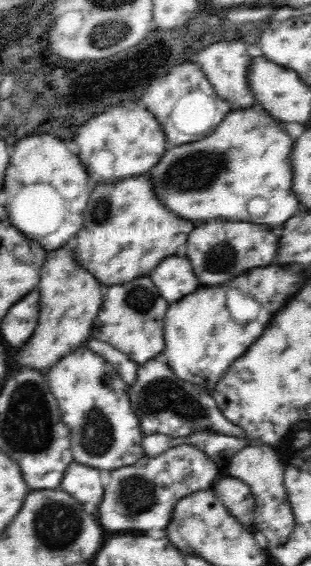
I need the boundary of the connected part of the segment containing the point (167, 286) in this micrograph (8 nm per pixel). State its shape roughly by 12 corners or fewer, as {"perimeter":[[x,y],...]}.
{"perimeter":[[187,256],[165,258],[151,282],[169,304],[200,287]]}

